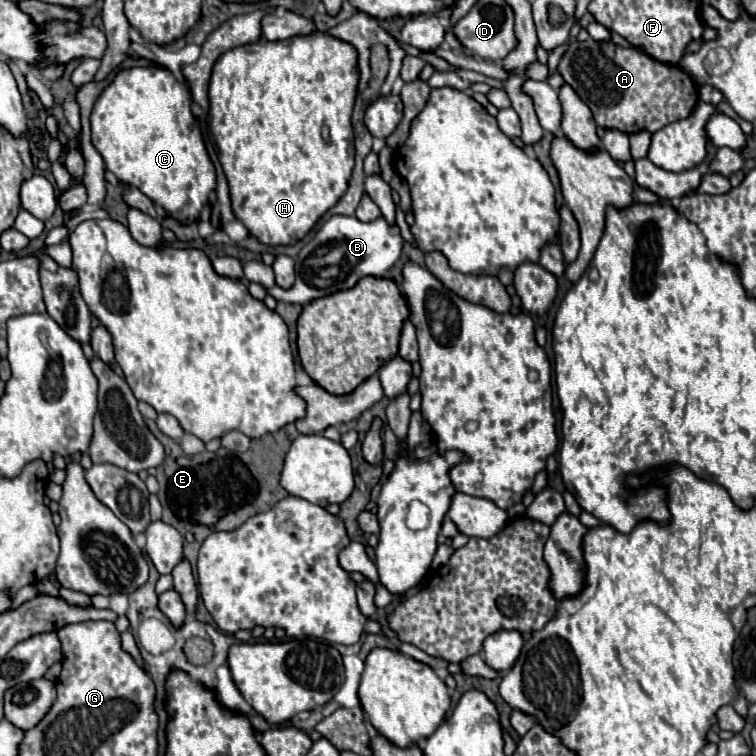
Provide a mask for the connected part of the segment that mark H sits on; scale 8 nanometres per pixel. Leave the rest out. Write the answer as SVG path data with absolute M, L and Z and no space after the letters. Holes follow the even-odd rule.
M312 32L308 36L294 36L294 38L288 38L288 40L282 40L282 42L260 40L260 42L252 42L252 44L246 44L246 46L238 46L238 48L232 48L232 50L224 52L216 60L212 80L210 80L210 94L208 94L210 96L210 130L212 130L216 146L220 150L220 156L218 156L220 164L222 164L224 174L228 178L234 216L262 244L268 244L268 246L296 244L298 240L302 240L314 228L314 224L320 220L320 216L324 212L328 212L344 196L344 192L348 188L352 168L354 168L354 134L352 134L350 118L352 118L352 108L354 108L356 94L358 94L358 64L356 64L356 58L358 58L358 54L354 54L354 48L348 42L338 42L338 38L330 38L330 34ZM322 128L330 130L330 142L328 144L322 138Z

